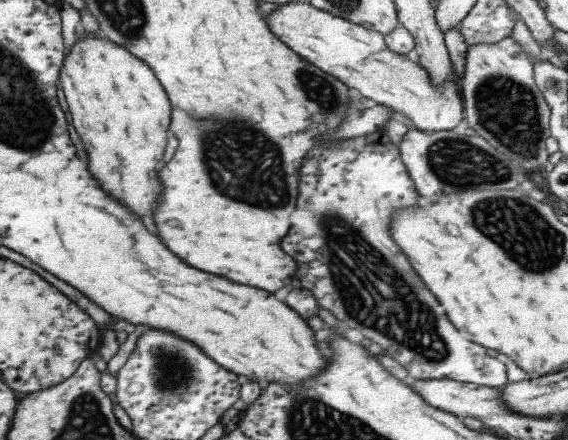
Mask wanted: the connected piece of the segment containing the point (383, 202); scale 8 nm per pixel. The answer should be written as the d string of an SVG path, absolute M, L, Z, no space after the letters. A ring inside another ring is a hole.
M386 129L352 138L344 142L342 150L316 148L308 154L308 162L304 162L304 174L300 178L300 206L296 206L296 214L292 214L292 234L284 238L284 250L288 250L288 254L300 262L298 278L302 276L304 288L312 290L319 304L330 310L335 318L344 320L350 328L360 330L366 338L380 344L386 354L409 370L413 379L450 379L476 386L501 388L507 382L502 362L486 355L487 348L464 340L452 328L442 306L414 274L408 256L402 254L402 248L392 240L390 224L398 206L409 208L420 202L400 147L392 144L389 137L386 138ZM308 250L318 250L318 260L330 266L316 268L316 260L312 260L310 264L314 268L308 268Z

